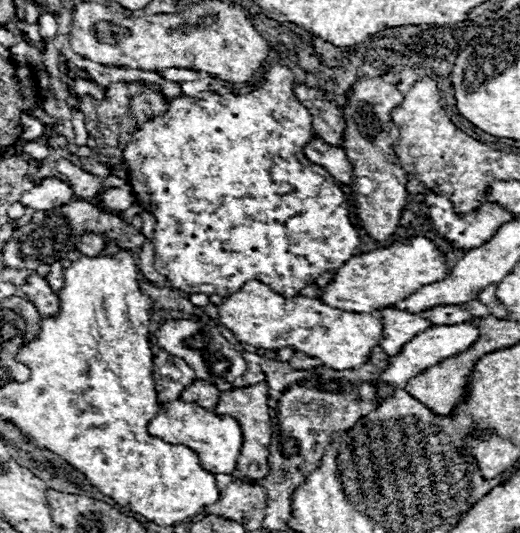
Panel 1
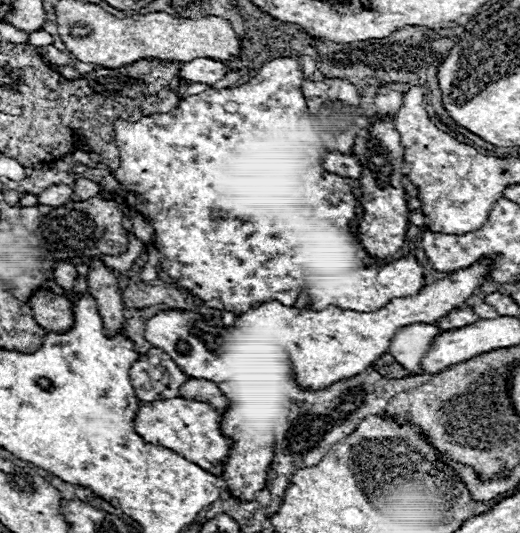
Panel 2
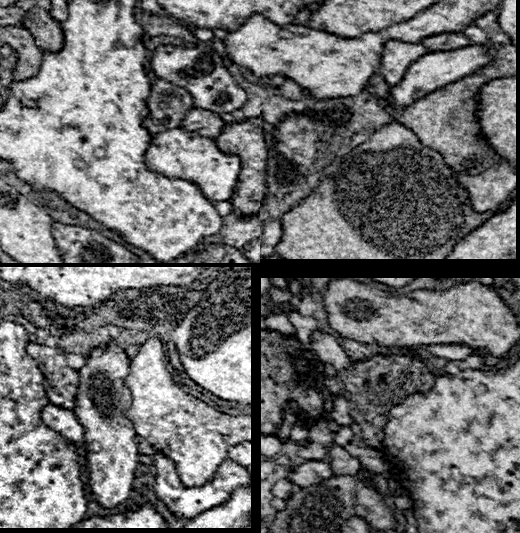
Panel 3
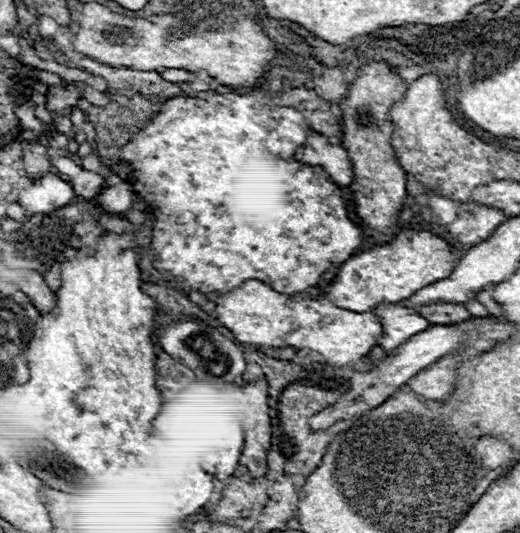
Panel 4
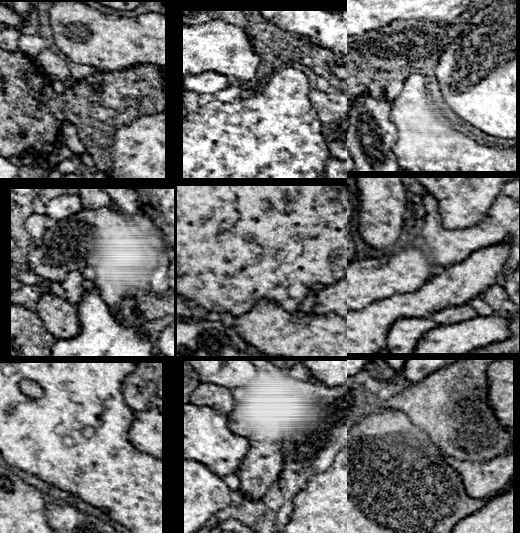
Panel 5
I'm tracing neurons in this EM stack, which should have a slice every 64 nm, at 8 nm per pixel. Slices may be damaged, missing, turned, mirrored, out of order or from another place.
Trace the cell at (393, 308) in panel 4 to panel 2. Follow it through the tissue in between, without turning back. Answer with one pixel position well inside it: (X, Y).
(410, 345)

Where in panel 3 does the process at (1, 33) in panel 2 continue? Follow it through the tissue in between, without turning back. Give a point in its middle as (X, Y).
(280, 323)

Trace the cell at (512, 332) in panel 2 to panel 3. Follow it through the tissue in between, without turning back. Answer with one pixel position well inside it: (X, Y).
(435, 70)

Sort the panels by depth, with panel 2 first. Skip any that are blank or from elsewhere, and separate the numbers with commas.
2, 5, 3, 1, 4

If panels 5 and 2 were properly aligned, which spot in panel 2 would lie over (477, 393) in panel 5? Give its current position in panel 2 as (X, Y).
(484, 389)

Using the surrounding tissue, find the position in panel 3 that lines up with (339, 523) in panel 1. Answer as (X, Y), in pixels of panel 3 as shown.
(334, 248)

